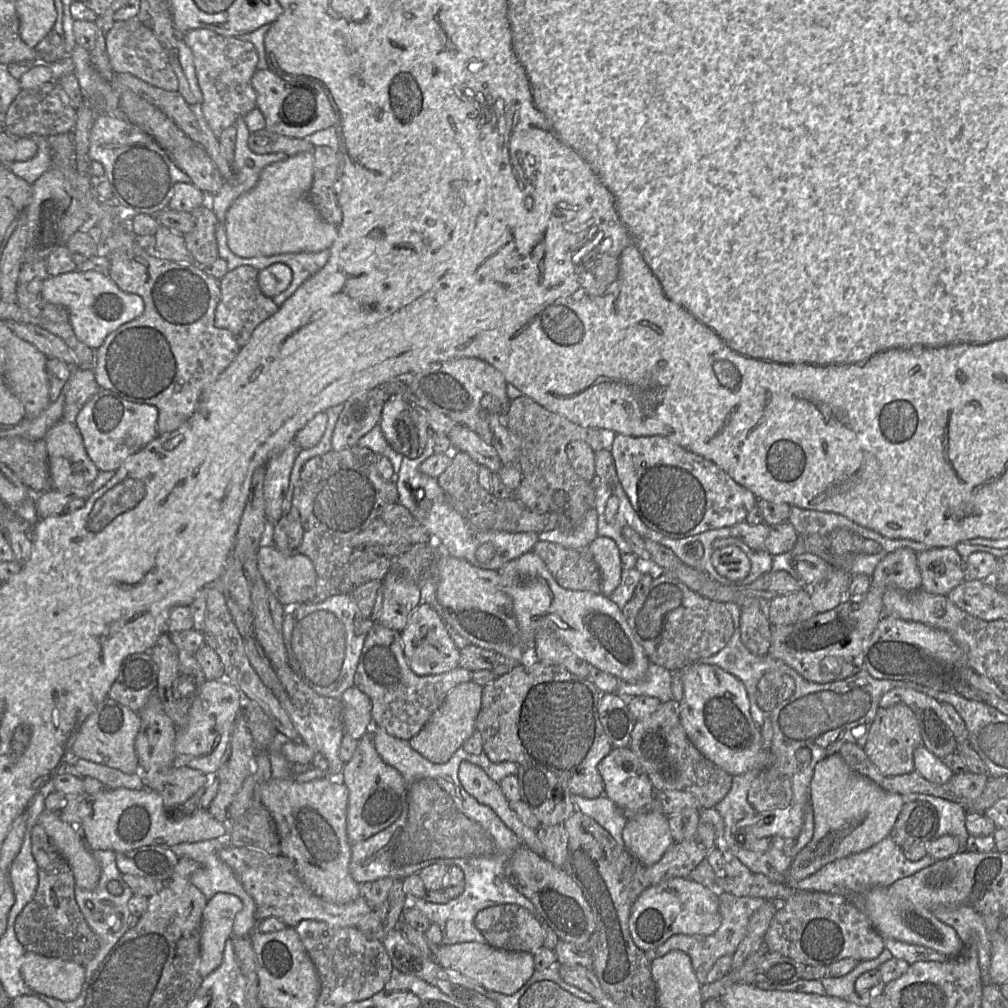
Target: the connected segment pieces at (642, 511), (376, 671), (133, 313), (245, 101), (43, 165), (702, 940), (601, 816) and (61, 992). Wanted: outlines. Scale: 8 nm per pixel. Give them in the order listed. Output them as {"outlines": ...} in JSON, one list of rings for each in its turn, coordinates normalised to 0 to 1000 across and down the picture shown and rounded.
{"outlines":[[[[611,431],[606,450],[612,473],[638,519],[661,534],[674,535],[725,523],[740,515],[750,501],[748,490],[709,459],[658,433]]],[[[373,617],[361,637],[351,680],[368,695],[371,720],[381,723],[390,731],[407,734],[421,722],[443,688],[453,680],[467,676],[468,669],[461,663],[453,662],[434,670],[413,670],[401,650],[398,627]]],[[[73,268],[48,274],[41,284],[44,299],[66,306],[68,317],[76,335],[91,346],[97,346],[108,330],[138,314],[144,301],[140,294],[120,288],[107,271]]],[[[191,29],[180,35],[191,53],[195,78],[201,93],[201,113],[217,136],[221,129],[233,123],[236,116],[242,116],[255,106],[254,91],[249,82],[257,59],[255,50],[248,42],[232,36],[221,36],[207,29]]],[[[28,135],[34,136],[37,141],[38,149],[34,156],[25,160],[14,160],[10,169],[20,177],[24,178],[31,184],[34,183],[39,176],[45,172],[52,164],[52,151],[48,136],[44,135]]],[[[714,886],[712,890],[713,902],[715,907],[715,917],[713,921],[705,928],[681,928],[671,927],[662,932],[652,940],[639,944],[644,954],[653,949],[657,949],[667,942],[675,942],[681,945],[685,951],[687,960],[689,964],[692,974],[697,977],[702,964],[709,954],[716,948],[727,947],[740,927],[741,919],[745,909],[760,894],[755,890],[729,889],[724,886]]],[[[567,789],[567,795],[571,804],[589,813],[613,838],[619,840],[617,825],[623,815],[623,811],[617,803],[600,789],[586,793]]],[[[26,944],[20,964],[35,984],[63,994],[74,992],[84,974],[83,959],[56,949]]]]}

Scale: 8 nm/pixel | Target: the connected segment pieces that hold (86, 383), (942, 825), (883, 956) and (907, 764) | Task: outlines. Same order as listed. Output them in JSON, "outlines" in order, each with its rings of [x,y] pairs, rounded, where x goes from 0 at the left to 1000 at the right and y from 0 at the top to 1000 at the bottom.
{"outlines":[[[[72,366],[63,385],[64,400],[60,418],[74,420],[81,404],[99,387],[92,367]]],[[[902,787],[895,790],[896,797],[917,795],[923,797],[930,804],[932,817],[926,831],[931,832],[937,828],[947,830],[952,838],[952,845],[958,844],[960,824],[958,823],[958,803],[950,797],[928,791],[921,788]]],[[[877,939],[876,943],[867,951],[851,954],[848,960],[834,969],[817,969],[814,975],[819,987],[839,992],[847,984],[849,971],[859,963],[871,961],[873,957],[886,950],[883,943]]],[[[896,697],[872,702],[862,723],[856,744],[865,758],[877,770],[901,768],[907,763],[907,745],[916,740],[913,723],[905,704]]]]}

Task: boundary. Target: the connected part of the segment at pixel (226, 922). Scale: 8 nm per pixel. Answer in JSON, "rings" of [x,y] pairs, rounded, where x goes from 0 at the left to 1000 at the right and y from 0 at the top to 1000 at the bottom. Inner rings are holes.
{"rings":[[[214,886],[207,892],[200,906],[198,922],[197,965],[204,970],[220,954],[223,935],[229,931],[239,893],[232,887]]]}

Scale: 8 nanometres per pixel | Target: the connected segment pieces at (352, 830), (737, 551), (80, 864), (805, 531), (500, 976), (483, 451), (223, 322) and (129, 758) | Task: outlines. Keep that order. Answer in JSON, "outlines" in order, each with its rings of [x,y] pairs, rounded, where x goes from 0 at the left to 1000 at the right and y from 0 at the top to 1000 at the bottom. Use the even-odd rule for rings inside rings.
{"outlines":[[[[369,722],[355,734],[349,752],[340,760],[337,774],[346,784],[343,825],[349,837],[381,823],[397,810],[403,786],[402,775],[392,762],[375,749]]],[[[728,541],[708,545],[705,558],[714,571],[726,578],[735,577],[743,568],[745,559],[735,544]]],[[[47,803],[39,809],[38,816],[45,822],[52,839],[67,855],[74,878],[92,883],[99,871],[99,857],[75,823]]],[[[785,502],[782,517],[788,522],[792,531],[822,531],[827,525],[836,524],[853,532],[848,518],[826,508]]],[[[472,935],[437,937],[431,941],[431,951],[439,960],[454,963],[482,983],[501,987],[513,984],[531,963],[529,947],[524,944],[502,943]]],[[[453,421],[444,431],[449,447],[463,449],[476,462],[481,462],[488,469],[498,464],[496,453],[488,440],[478,437],[469,427]]],[[[239,263],[227,268],[217,278],[219,296],[214,305],[212,321],[228,328],[238,345],[246,339],[253,325],[277,307],[271,297],[260,290],[256,280],[257,269],[249,263]]],[[[105,691],[81,718],[70,741],[69,750],[101,758],[125,768],[137,766],[134,734],[139,720],[140,713],[136,706]]]]}

